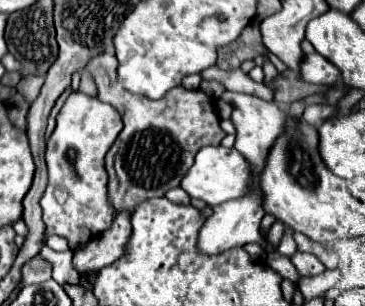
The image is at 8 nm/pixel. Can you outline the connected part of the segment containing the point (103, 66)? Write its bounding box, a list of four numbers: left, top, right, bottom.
[87,52,225,214]

